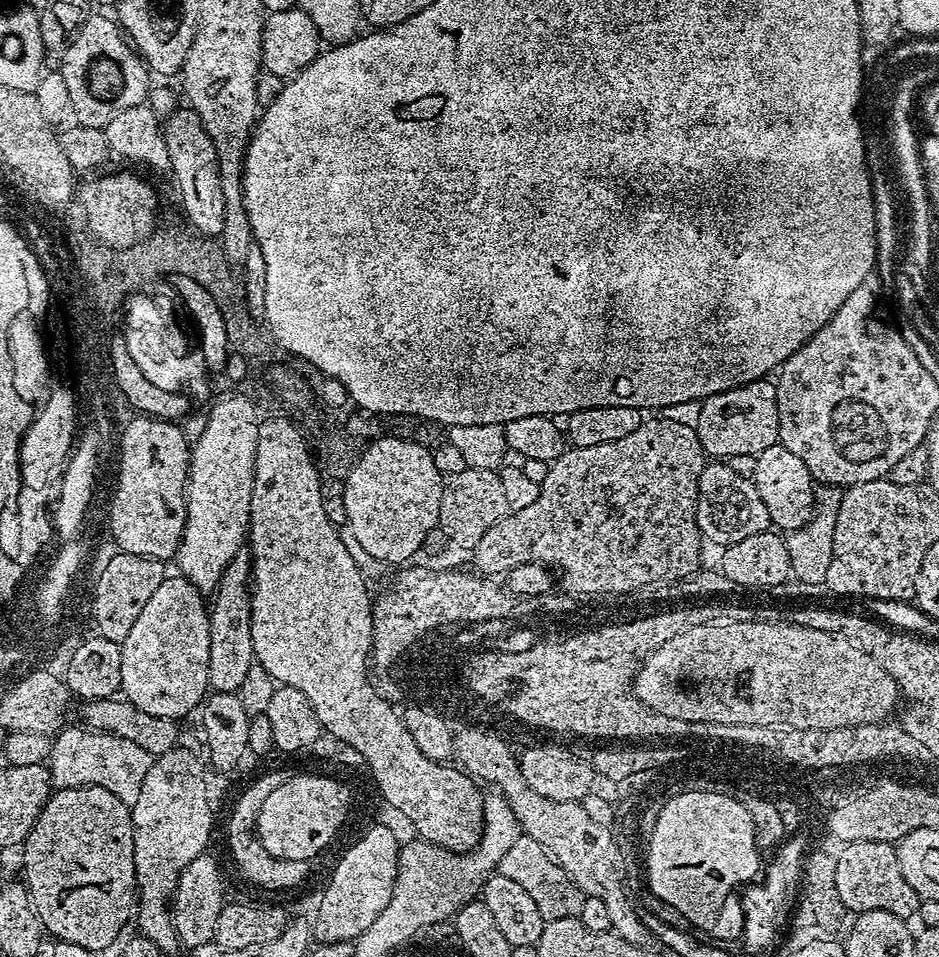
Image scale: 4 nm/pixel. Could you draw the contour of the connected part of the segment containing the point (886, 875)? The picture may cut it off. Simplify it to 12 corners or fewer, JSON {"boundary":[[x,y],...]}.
{"boundary":[[855,840],[836,856],[849,913],[909,918],[922,907],[895,843]]}

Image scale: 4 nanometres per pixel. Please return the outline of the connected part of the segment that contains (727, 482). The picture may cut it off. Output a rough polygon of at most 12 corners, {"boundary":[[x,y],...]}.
{"boundary":[[705,463],[696,521],[705,541],[742,542],[773,527],[751,479]]}

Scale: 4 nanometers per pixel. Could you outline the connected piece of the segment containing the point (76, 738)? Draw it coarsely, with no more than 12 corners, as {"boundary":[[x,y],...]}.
{"boundary":[[87,726],[55,733],[56,788],[97,784],[131,806],[153,753]]}

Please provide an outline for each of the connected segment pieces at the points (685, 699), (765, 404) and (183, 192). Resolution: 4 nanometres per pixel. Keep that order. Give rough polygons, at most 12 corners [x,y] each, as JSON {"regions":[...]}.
{"regions":[[[696,628],[636,696],[686,722],[856,728],[898,689],[853,641]],[[775,383],[704,397],[695,430],[712,458],[780,439]],[[197,112],[162,124],[183,217],[204,236],[225,217],[217,155]]]}

